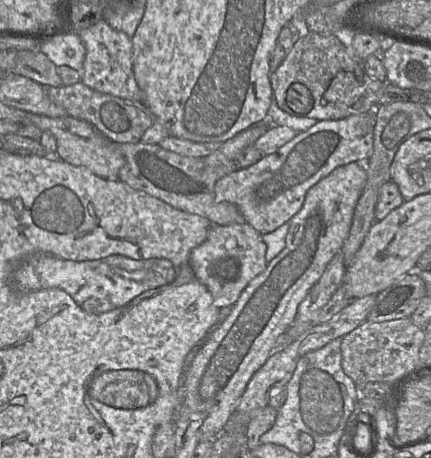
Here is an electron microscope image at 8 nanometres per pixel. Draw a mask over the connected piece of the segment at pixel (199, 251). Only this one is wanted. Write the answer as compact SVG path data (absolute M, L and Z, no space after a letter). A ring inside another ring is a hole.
M247 223L212 224L205 241L192 250L190 265L197 279L212 294L214 305L220 310L230 309L248 283L266 269L266 250L262 234Z

